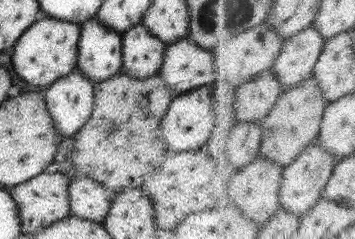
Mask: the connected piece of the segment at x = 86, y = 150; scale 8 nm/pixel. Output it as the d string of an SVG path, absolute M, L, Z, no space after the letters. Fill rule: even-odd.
M116 71L106 80L93 85L93 105L88 120L75 132L72 148L74 160L74 177L92 177L96 184L102 184L110 194L120 194L126 188L140 187L145 178L159 166L166 153L166 146L160 138L159 124L172 100L172 91L166 86L162 77L156 72L141 79L129 77L128 73ZM138 98L144 98L146 104L138 104Z

